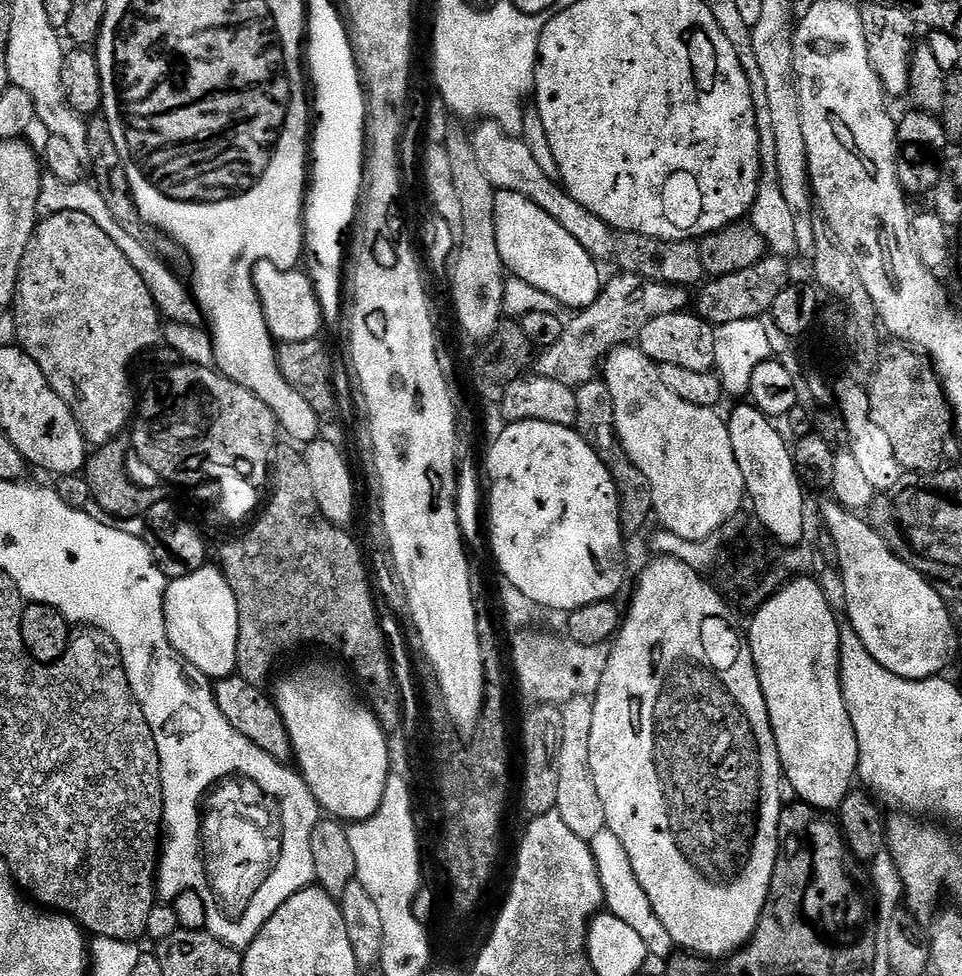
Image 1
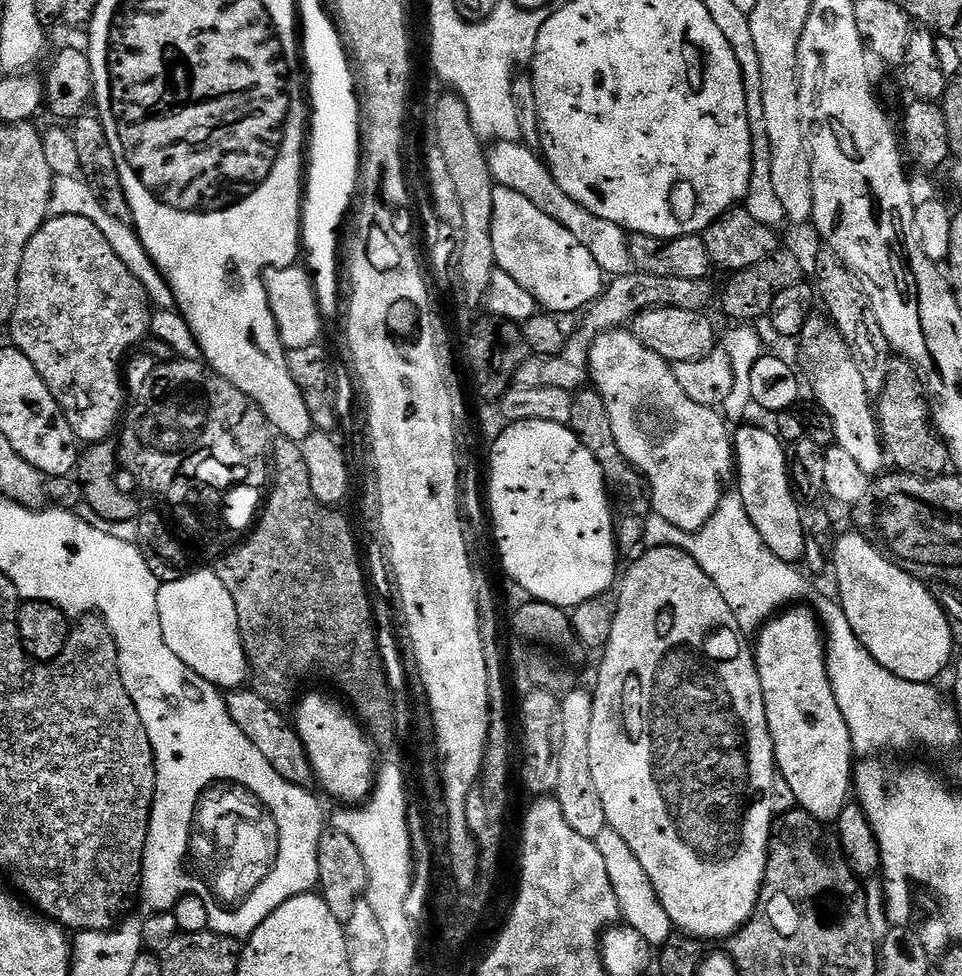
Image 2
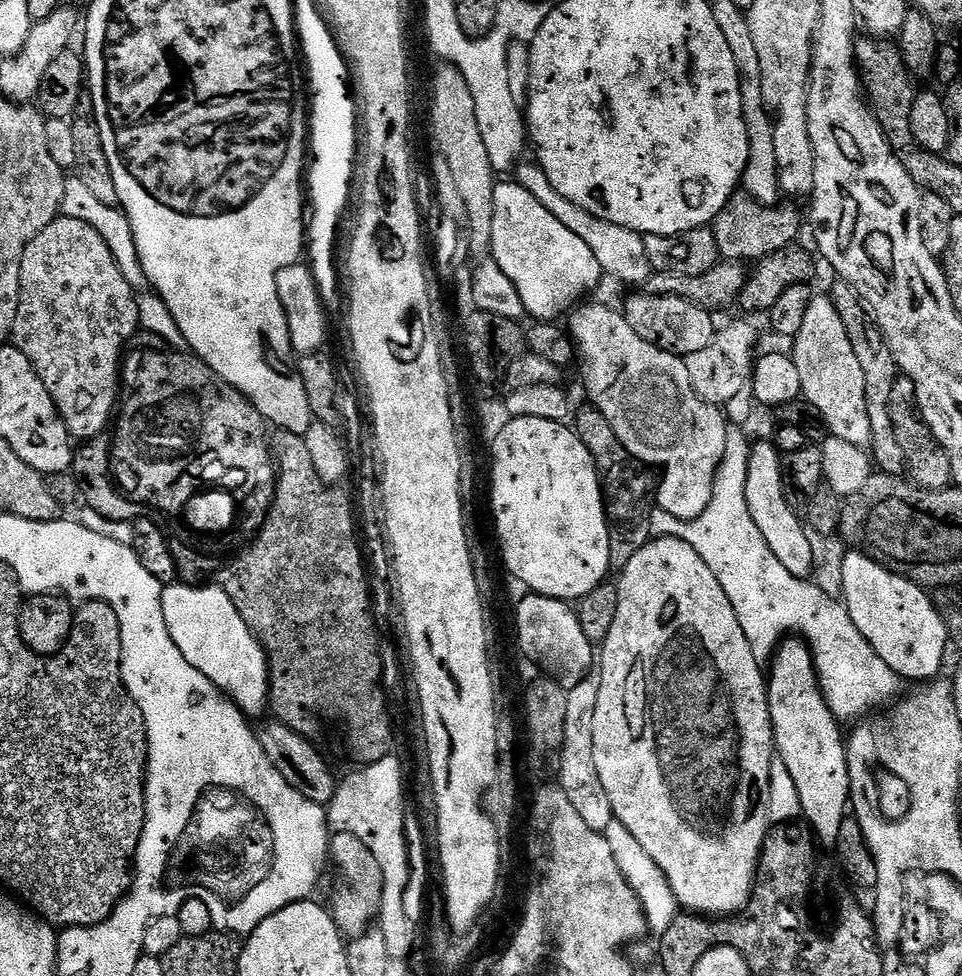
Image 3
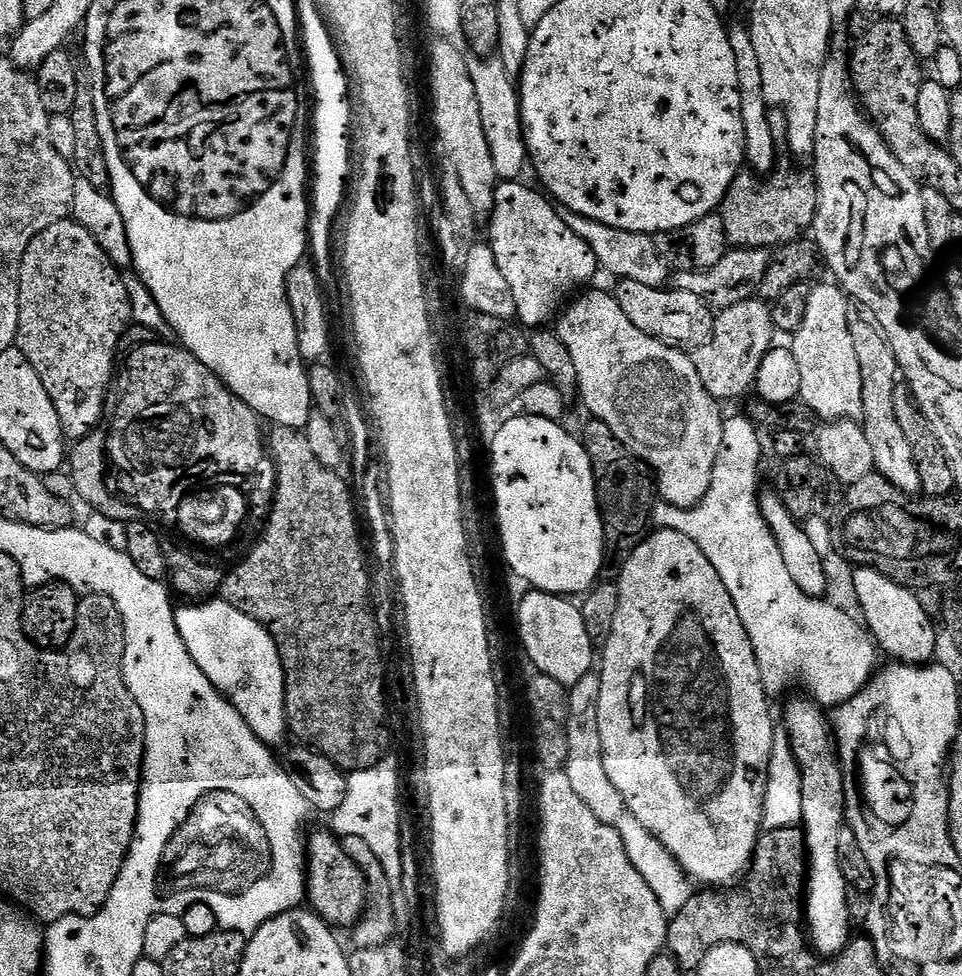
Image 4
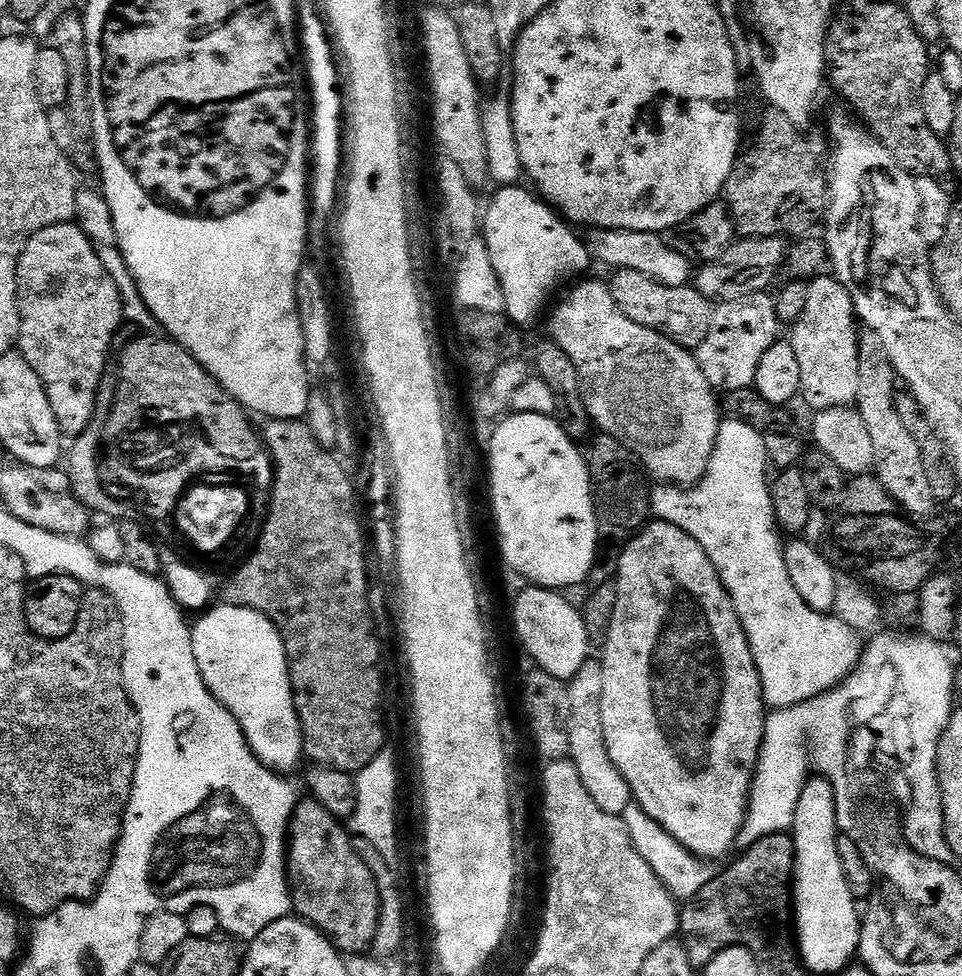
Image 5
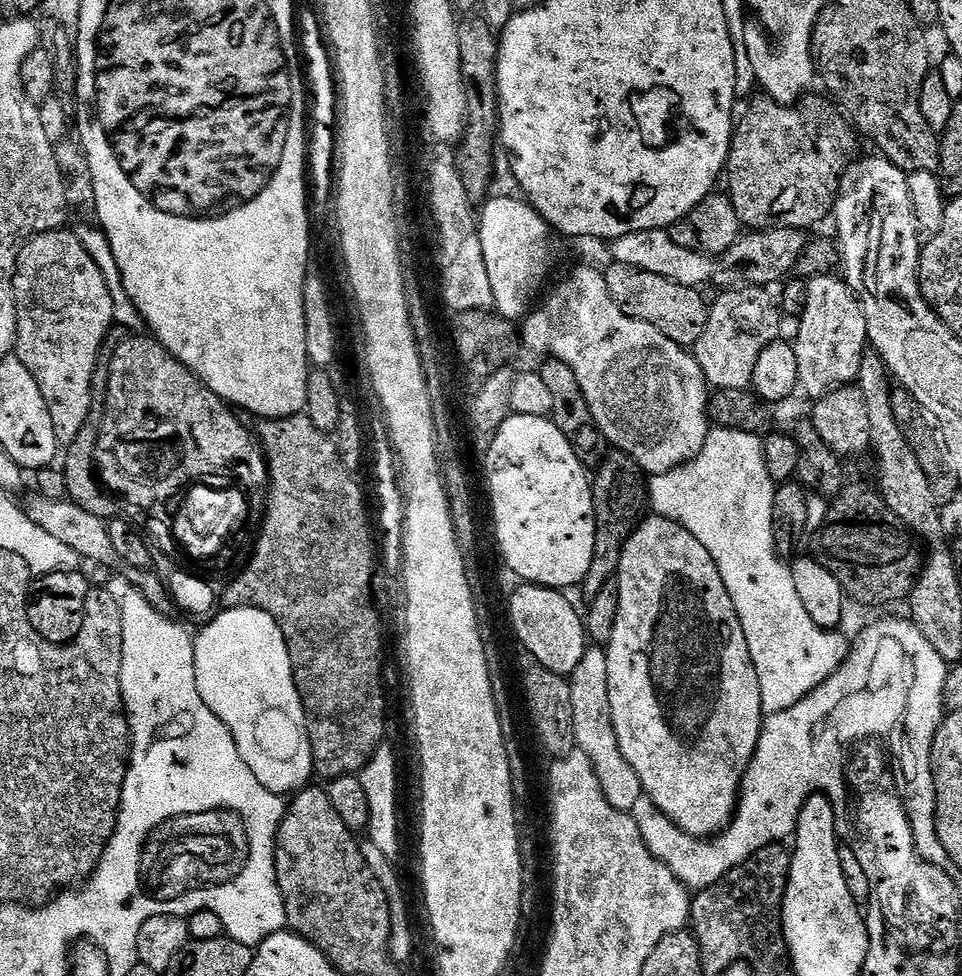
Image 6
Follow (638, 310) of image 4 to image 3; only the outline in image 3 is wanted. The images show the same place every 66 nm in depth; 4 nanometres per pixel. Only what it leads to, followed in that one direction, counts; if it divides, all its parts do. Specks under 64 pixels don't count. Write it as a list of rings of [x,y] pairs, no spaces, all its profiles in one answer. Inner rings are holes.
[[[632,296],[622,305],[622,311],[638,338],[646,338],[646,342],[685,358],[698,354],[698,350],[706,350],[718,331],[718,324],[712,321],[713,313],[709,309],[677,296]]]

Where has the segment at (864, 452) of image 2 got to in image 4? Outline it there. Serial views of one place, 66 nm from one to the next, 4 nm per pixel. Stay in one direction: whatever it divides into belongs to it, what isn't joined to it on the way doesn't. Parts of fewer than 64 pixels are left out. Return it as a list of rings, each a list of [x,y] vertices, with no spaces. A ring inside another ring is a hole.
[[[816,284],[809,294],[806,316],[790,341],[802,374],[799,399],[824,422],[862,417],[862,370],[858,370],[858,354],[854,354],[854,338],[850,338],[849,311],[849,297],[839,284]]]

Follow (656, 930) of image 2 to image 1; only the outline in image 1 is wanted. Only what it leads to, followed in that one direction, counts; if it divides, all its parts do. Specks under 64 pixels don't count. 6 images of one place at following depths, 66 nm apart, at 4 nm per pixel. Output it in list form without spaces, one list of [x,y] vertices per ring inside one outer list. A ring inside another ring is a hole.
[[[605,830],[594,834],[590,843],[596,869],[602,882],[607,911],[611,915],[622,918],[622,922],[626,922],[626,926],[633,928],[642,937],[642,942],[646,942],[649,953],[653,957],[671,957],[674,945],[670,934],[666,930],[666,926],[662,926],[662,922],[654,914],[654,906],[650,906],[650,898],[646,898],[646,890],[642,890],[642,886],[634,874],[634,866],[630,866],[630,858],[626,854],[622,842],[618,842],[618,838],[613,832]]]

